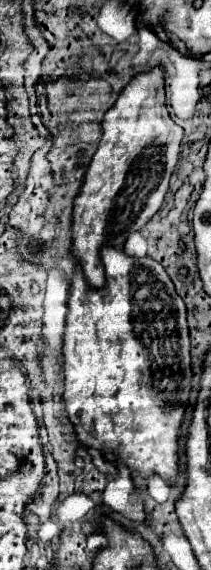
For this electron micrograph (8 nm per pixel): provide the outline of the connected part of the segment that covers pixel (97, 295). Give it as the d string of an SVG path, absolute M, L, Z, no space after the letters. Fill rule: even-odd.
M104 245L100 249L106 271L106 285L94 289L88 285L80 265L76 263L64 331L64 375L66 375L66 411L76 427L78 439L86 447L100 451L116 451L130 471L140 471L142 485L152 473L174 481L178 469L178 427L184 407L190 399L190 337L186 325L186 307L176 293L166 269L150 257L132 257L124 249Z

